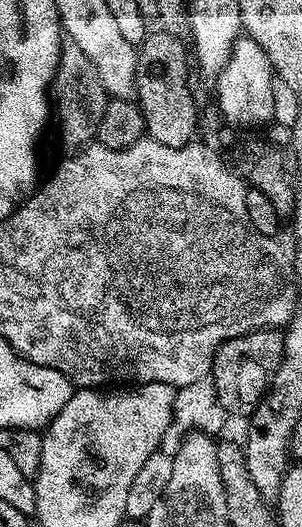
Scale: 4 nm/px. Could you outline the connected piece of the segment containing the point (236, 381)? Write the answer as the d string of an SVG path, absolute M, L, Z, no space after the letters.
M261 330L224 341L217 352L210 379L225 413L251 413L264 399L284 357L284 338L279 331Z

